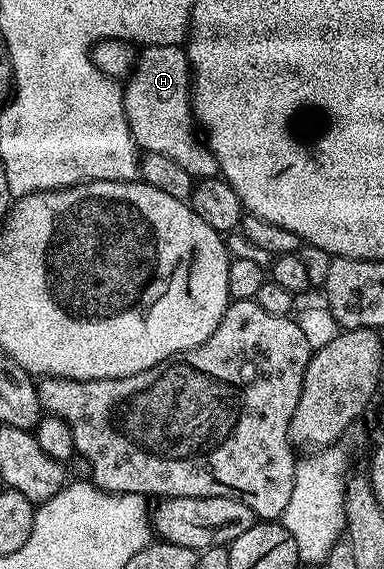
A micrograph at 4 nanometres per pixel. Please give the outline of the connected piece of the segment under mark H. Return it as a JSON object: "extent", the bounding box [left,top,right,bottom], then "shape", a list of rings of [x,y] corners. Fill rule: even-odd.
{"extent":[123,45,220,179],"shape":[[[149,45],[141,48],[137,58],[137,69],[128,78],[123,90],[128,126],[137,146],[144,153],[167,155],[185,171],[190,171],[193,179],[215,178],[219,174],[220,168],[214,155],[208,150],[207,144],[199,136],[196,138],[192,134],[192,125],[194,129],[192,64],[188,61],[187,48],[180,45]]]}

